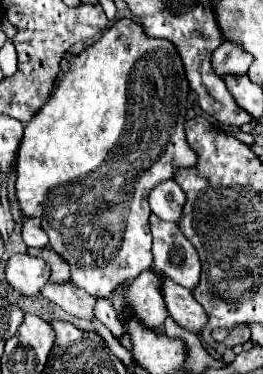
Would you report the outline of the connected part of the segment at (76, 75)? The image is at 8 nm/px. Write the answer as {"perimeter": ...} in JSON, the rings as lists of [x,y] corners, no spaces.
{"perimeter":[[[119,19],[97,41],[69,57],[55,93],[25,125],[17,161],[17,203],[25,217],[41,219],[53,251],[71,265],[73,285],[93,297],[109,299],[123,283],[153,267],[149,193],[179,169],[197,165],[197,153],[185,139],[187,95],[189,81],[177,47],[167,39],[147,37],[133,19]]]}

